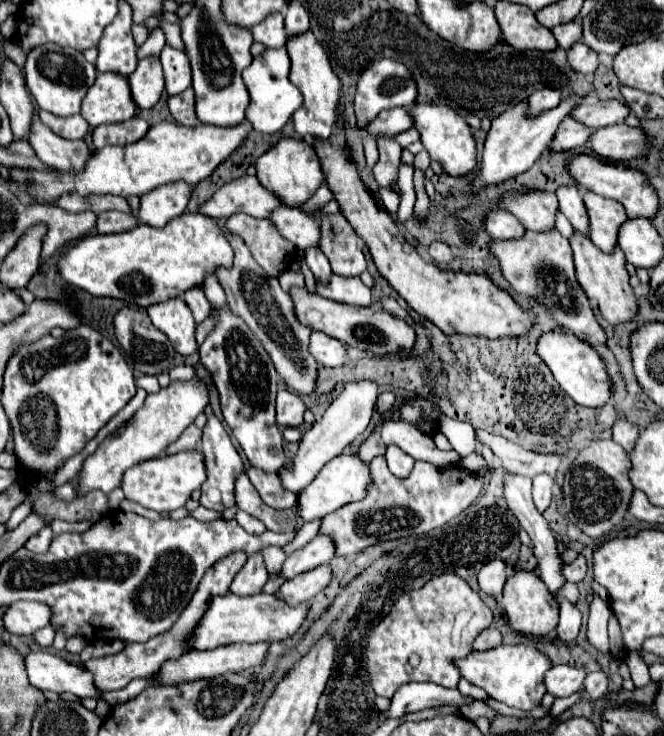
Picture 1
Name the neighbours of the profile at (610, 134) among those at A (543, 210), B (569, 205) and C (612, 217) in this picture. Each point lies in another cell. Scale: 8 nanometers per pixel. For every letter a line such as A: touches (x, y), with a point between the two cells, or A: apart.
A: apart
B: apart
C: apart

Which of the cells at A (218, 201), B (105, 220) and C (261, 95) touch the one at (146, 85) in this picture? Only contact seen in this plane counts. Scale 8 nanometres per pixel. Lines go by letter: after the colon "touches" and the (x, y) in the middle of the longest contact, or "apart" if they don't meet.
A: apart
B: apart
C: apart

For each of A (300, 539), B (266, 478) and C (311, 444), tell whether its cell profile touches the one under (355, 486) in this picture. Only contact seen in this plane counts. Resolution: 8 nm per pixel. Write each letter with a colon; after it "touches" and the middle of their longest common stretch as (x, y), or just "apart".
A: touches (313, 520)
B: touches (296, 499)
C: touches (319, 470)

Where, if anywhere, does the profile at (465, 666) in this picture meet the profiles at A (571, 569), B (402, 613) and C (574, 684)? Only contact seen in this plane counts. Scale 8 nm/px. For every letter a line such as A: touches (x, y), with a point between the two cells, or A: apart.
A: apart
B: touches (455, 664)
C: touches (543, 679)

